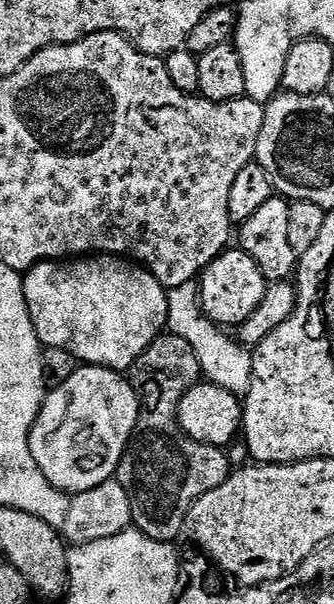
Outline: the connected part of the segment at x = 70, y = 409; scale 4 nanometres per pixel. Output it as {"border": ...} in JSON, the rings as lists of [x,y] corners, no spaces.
{"border":[[[88,365],[76,368],[65,383],[54,386],[43,398],[43,406],[31,428],[29,447],[35,465],[54,488],[68,495],[97,488],[101,483],[112,480],[119,468],[131,436],[135,434],[135,424],[139,421],[139,396],[130,380],[122,372],[106,369],[103,365]]]}

